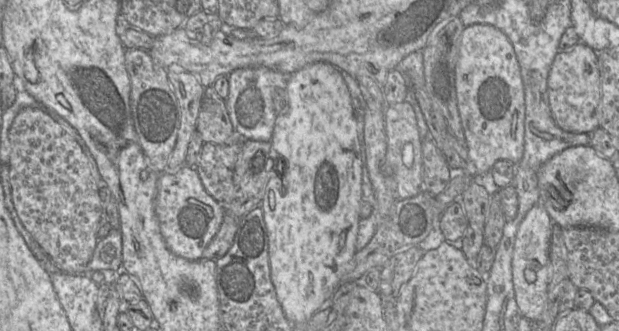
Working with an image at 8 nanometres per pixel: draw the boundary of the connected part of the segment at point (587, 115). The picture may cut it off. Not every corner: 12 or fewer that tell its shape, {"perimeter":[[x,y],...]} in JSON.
{"perimeter":[[559,51],[548,77],[563,130],[600,127],[598,53]]}

